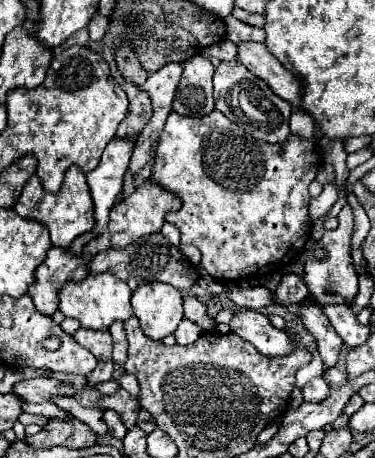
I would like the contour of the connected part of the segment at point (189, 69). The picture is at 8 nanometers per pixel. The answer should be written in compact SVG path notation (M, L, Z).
M195 55L183 63L181 83L175 93L173 111L181 115L207 115L213 109L213 75L215 67L203 55Z

